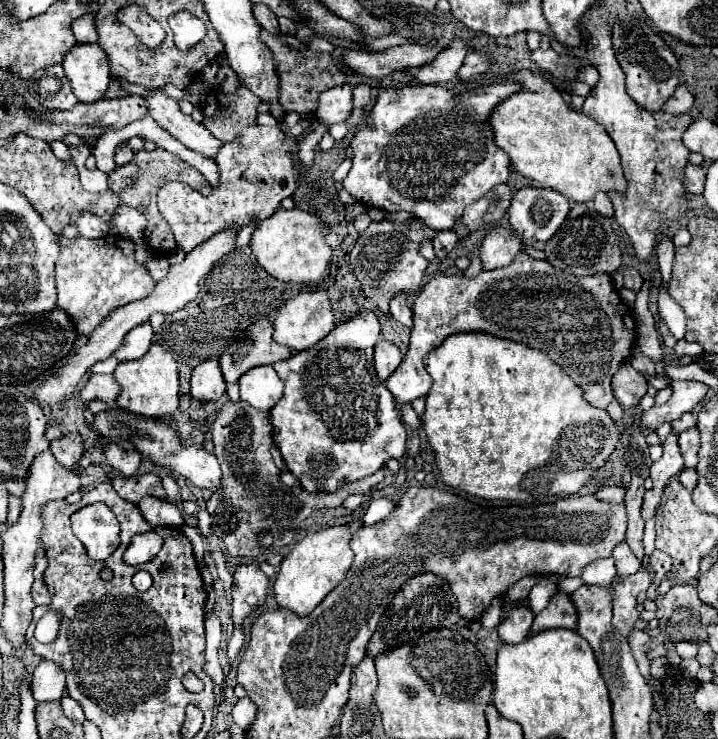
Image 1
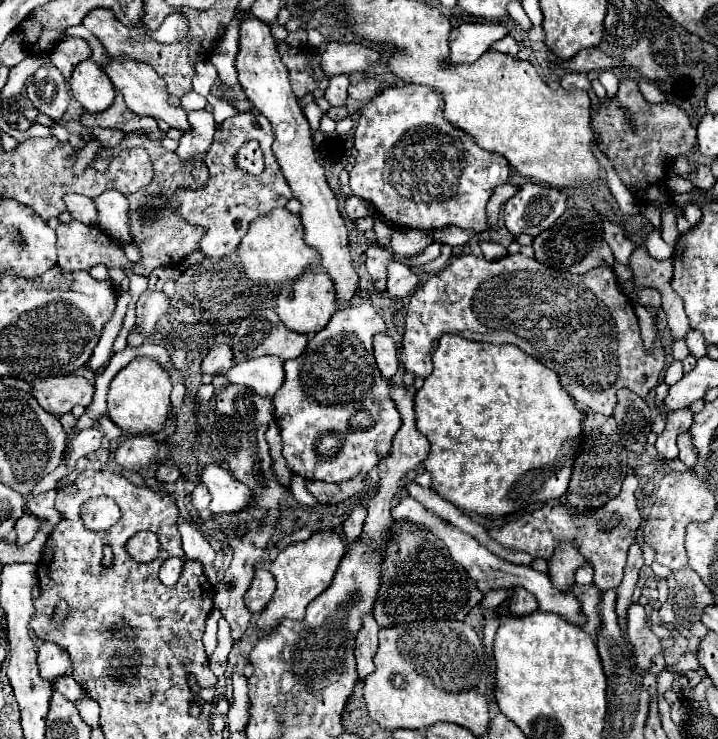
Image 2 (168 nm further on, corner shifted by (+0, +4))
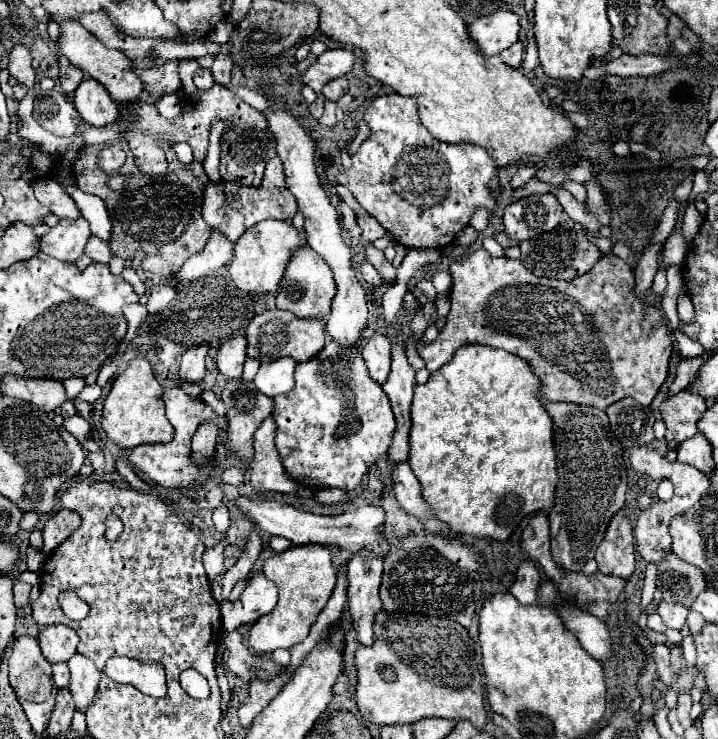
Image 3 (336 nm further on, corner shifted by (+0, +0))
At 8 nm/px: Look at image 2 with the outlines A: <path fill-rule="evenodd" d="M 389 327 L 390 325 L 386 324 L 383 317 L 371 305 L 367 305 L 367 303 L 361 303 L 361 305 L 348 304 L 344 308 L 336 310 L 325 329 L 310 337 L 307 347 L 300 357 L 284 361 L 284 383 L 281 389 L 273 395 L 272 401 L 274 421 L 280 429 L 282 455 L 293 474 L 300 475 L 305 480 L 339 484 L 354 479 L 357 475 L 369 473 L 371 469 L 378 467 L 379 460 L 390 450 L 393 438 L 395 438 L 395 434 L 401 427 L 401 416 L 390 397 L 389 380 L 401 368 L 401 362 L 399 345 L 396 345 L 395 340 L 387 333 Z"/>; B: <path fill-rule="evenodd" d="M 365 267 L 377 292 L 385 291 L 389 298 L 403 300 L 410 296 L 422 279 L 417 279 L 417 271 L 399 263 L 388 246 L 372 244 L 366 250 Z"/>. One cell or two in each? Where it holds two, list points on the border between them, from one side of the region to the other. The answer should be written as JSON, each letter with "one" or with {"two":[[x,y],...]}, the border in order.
{"A":{"two":[[386,332],[378,331],[372,337],[371,343],[378,371],[388,380]]},"B":{"two":[[394,259],[387,266],[387,284]]}}

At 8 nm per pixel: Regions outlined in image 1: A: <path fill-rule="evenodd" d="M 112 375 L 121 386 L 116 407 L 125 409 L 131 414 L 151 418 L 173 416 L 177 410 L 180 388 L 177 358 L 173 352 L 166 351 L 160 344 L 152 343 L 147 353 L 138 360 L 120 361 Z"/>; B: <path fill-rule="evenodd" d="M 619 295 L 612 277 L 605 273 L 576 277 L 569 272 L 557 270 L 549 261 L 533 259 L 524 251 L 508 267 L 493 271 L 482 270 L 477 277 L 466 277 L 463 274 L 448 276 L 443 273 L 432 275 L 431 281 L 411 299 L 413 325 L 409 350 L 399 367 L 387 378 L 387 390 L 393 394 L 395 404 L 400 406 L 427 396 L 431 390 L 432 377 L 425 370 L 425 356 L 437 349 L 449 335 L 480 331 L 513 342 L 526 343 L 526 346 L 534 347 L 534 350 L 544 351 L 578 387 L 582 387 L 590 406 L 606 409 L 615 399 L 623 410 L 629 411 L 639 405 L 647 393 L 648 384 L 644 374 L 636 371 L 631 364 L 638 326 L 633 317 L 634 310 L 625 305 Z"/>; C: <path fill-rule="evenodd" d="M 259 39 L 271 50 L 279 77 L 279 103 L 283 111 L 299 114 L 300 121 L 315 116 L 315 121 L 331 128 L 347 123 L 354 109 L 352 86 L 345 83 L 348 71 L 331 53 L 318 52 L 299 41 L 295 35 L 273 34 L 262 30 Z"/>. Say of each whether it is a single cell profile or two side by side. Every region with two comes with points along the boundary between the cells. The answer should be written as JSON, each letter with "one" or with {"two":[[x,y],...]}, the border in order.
{"A":"one","B":{"two":[[631,356],[618,367],[616,373],[611,378],[611,390],[614,398]]},"C":{"two":[[344,83],[328,88],[319,95],[314,114]]}}

